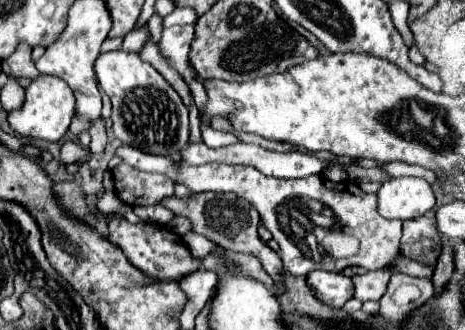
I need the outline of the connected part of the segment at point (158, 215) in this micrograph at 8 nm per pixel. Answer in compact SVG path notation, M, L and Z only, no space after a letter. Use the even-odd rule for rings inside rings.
M155 204L155 206L137 206L133 208L133 212L145 220L145 222L159 222L159 224L168 224L174 217L171 210Z

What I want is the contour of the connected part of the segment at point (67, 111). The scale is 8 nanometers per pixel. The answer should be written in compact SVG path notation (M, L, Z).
M41 74L25 90L23 110L15 110L9 114L9 124L23 136L33 136L47 142L59 142L67 132L73 116L75 116L75 96L71 88L61 78Z

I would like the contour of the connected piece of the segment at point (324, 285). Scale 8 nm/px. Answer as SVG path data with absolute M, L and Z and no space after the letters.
M313 270L307 274L307 284L317 300L329 304L331 308L343 308L343 304L353 296L353 282L345 274Z

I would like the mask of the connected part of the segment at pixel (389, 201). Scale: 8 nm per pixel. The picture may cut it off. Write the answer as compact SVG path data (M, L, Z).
M401 176L381 184L379 192L379 214L383 218L409 220L423 216L435 206L435 196L427 180Z

